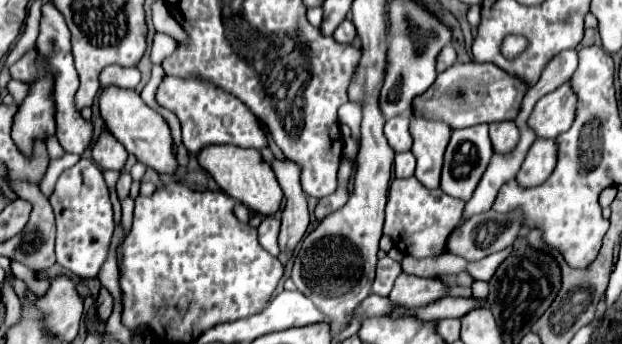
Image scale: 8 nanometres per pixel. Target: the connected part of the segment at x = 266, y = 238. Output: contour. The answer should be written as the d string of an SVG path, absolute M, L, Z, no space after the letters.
M265 217L263 223L259 225L259 243L271 253L271 255L279 255L279 247L277 247L277 233L279 233L279 221L275 221L275 217Z

